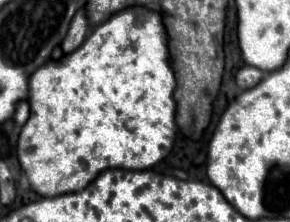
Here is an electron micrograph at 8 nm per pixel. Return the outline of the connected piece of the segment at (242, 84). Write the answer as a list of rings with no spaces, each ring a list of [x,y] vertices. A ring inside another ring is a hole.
[[[244,65],[238,73],[236,73],[236,83],[240,89],[248,89],[252,85],[256,85],[260,79],[262,79],[262,71],[256,69],[256,67],[250,67],[250,65]]]

